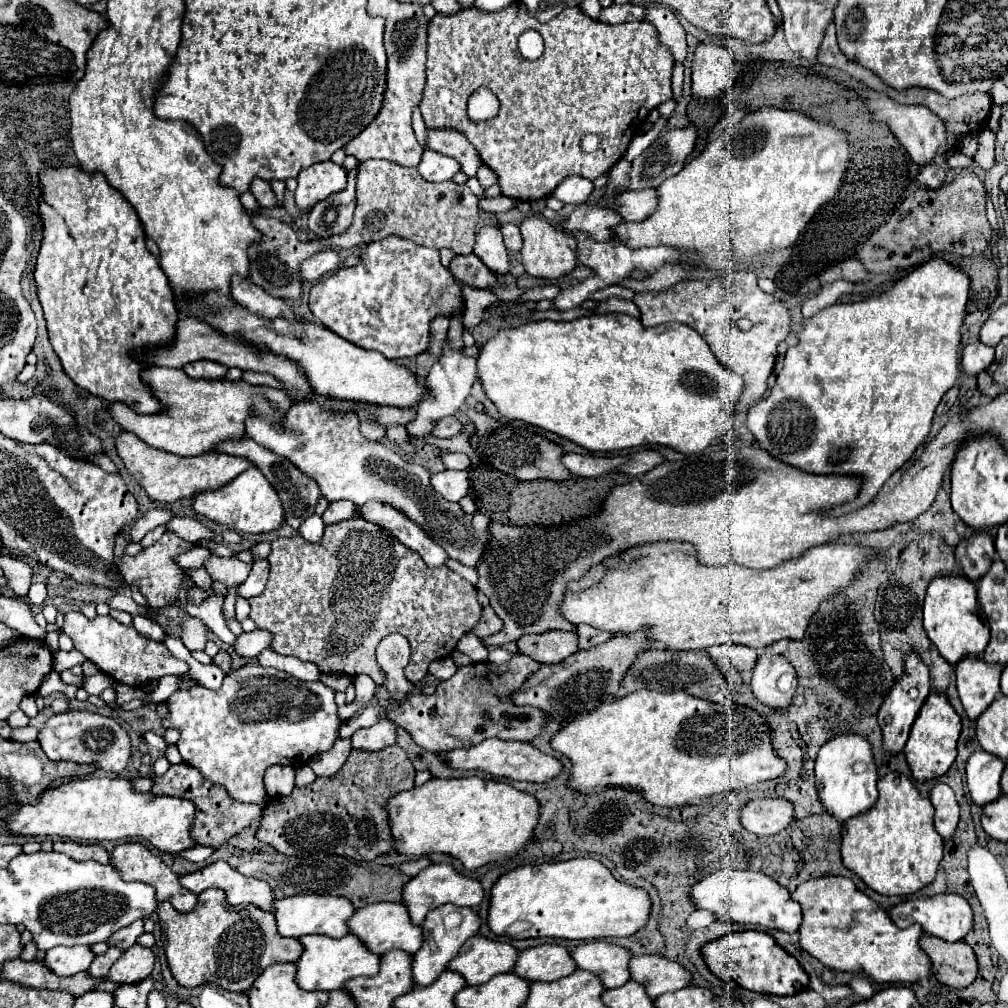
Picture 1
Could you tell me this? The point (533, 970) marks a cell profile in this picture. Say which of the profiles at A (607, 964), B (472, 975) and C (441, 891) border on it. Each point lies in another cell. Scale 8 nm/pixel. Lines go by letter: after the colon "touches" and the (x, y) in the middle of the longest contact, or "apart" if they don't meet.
A: touches (573, 960)
B: touches (516, 961)
C: apart

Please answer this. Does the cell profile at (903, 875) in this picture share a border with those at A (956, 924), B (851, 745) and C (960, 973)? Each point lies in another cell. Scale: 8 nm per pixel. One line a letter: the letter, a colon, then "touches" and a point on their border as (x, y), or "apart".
A: touches (908, 896)
B: touches (871, 808)
C: apart

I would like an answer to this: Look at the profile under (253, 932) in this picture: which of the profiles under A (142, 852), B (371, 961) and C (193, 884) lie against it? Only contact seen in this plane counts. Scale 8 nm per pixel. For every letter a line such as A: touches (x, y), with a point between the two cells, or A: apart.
A: touches (181, 911)
B: touches (302, 951)
C: touches (235, 905)

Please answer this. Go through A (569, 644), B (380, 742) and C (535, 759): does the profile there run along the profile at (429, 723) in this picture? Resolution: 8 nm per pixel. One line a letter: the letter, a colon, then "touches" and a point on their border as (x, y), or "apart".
A: touches (529, 657)
B: touches (393, 721)
C: touches (486, 739)

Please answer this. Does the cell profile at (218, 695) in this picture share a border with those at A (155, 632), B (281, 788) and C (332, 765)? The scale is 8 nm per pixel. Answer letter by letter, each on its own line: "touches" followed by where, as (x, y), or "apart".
A: apart
B: touches (269, 767)
C: touches (323, 751)

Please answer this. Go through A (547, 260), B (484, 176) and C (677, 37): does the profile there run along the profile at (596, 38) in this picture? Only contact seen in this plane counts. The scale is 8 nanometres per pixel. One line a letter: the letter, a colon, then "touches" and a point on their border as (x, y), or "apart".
A: touches (537, 199)
B: touches (492, 170)
C: touches (659, 40)

